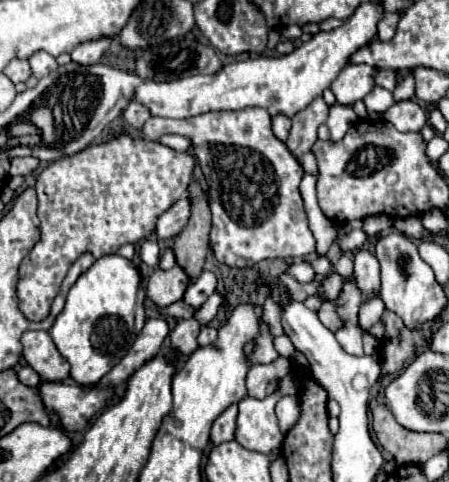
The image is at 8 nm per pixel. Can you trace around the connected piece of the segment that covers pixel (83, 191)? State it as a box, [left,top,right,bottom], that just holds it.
[17,135,195,321]

